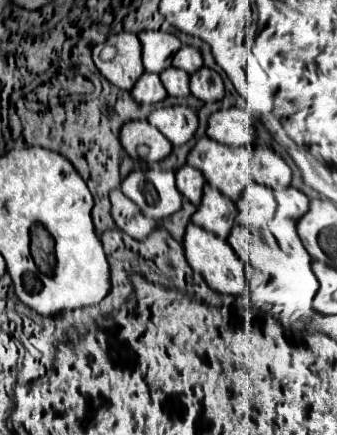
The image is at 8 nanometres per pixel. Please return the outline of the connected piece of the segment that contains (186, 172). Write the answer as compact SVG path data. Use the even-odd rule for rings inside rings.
M183 165L175 173L175 181L177 181L177 189L183 199L187 199L193 205L201 203L201 193L203 193L205 183L203 183L203 175L199 175L199 171L195 171L189 165Z

